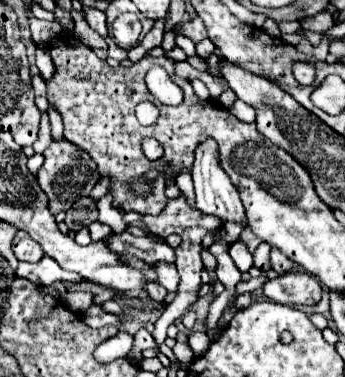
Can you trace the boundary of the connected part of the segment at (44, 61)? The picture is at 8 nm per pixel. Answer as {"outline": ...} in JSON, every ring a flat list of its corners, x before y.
{"outline":[[38,47,35,53,36,66,45,80,50,80,54,74,54,64,46,48]]}

